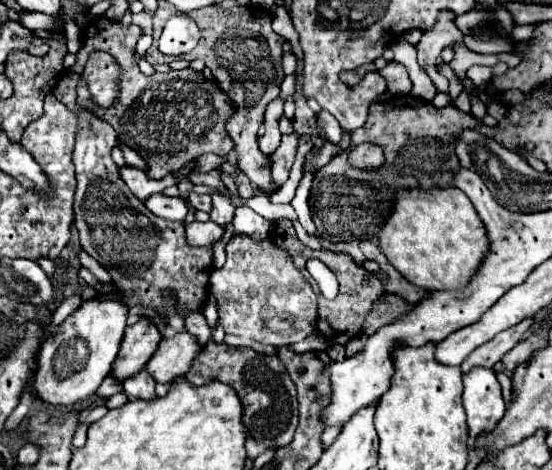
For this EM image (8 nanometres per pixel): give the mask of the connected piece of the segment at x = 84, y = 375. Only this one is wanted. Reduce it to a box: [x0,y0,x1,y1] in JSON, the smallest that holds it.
[34,299,128,407]

